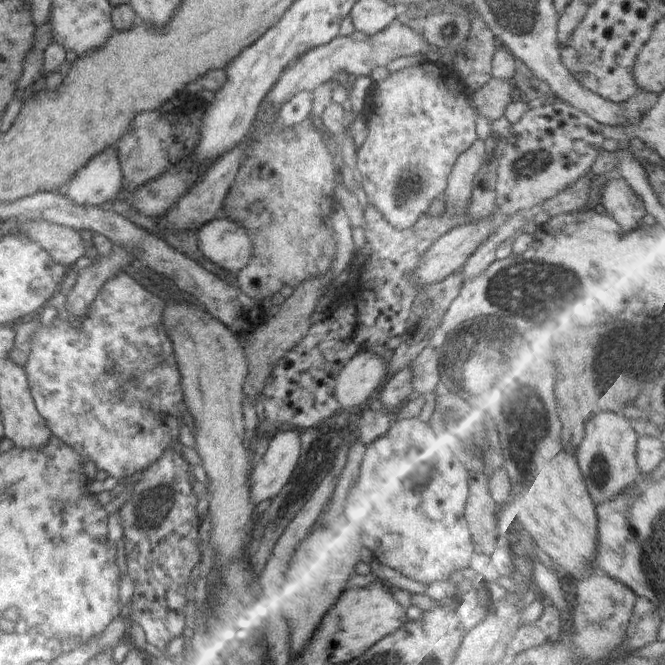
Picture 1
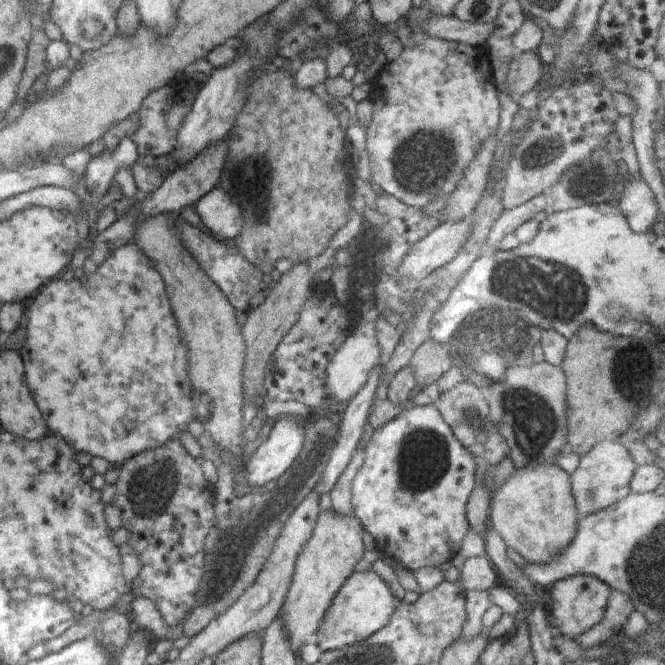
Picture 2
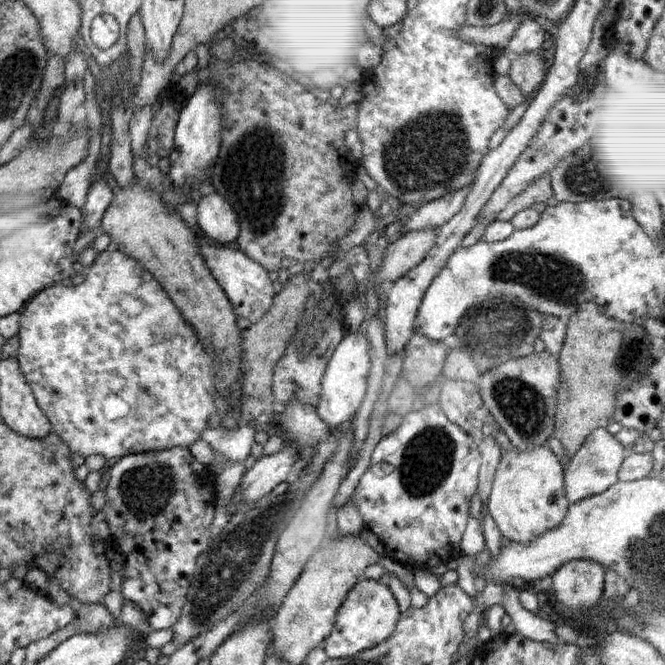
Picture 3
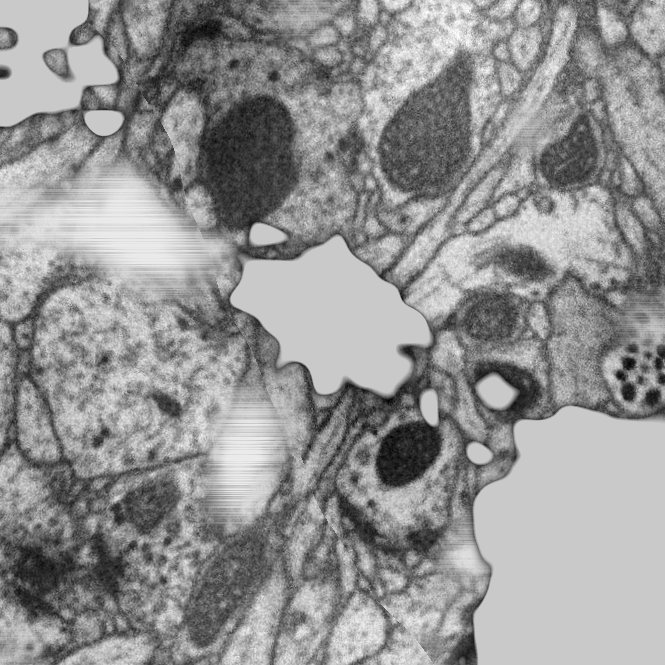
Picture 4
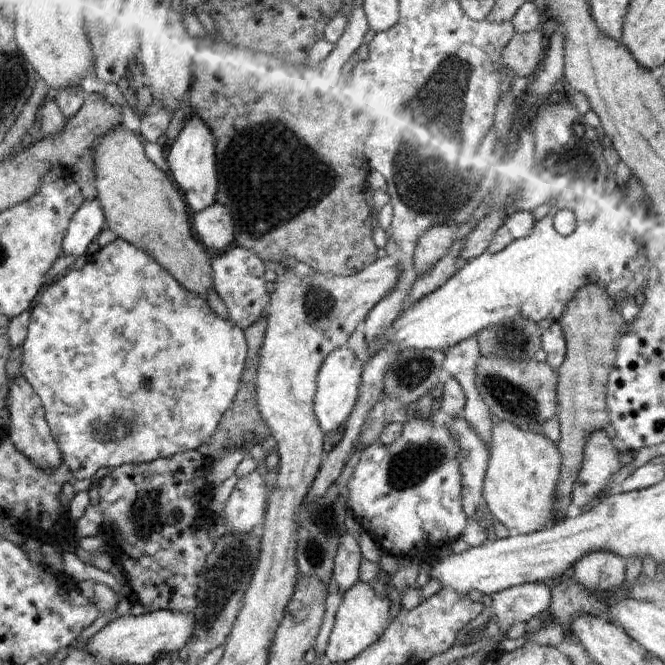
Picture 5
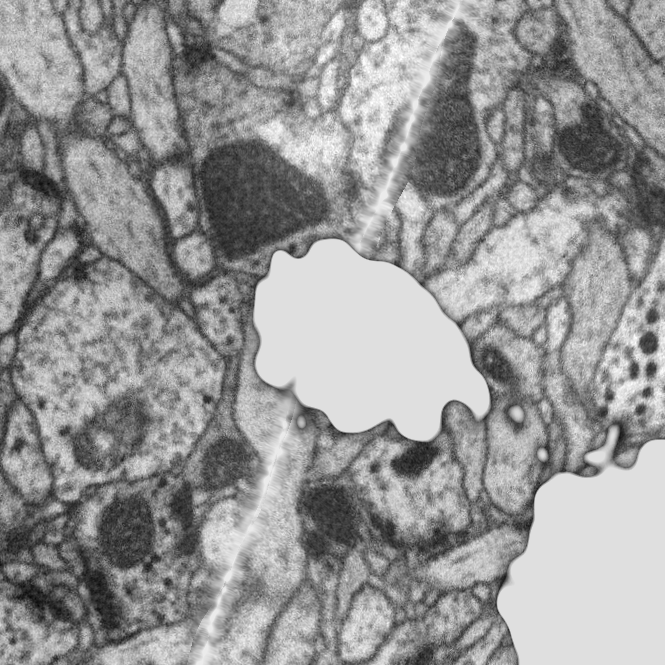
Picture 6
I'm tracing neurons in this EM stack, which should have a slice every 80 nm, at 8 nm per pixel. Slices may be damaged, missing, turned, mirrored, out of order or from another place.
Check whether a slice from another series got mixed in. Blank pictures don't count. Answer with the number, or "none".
none

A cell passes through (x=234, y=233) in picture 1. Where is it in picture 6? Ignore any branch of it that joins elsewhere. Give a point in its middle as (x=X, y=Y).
(x=194, y=257)

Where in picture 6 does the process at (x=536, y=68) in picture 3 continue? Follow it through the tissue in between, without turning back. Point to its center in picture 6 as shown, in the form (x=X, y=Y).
(x=537, y=31)

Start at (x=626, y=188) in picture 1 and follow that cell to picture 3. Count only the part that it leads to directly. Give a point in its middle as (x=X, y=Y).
(x=647, y=209)

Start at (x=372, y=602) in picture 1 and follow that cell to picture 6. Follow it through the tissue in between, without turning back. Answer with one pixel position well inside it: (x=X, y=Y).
(x=372, y=615)

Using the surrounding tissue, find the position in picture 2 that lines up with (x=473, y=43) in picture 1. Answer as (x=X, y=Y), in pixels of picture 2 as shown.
(x=502, y=24)

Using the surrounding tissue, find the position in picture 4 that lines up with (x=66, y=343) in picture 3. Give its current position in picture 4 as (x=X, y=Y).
(x=81, y=351)

